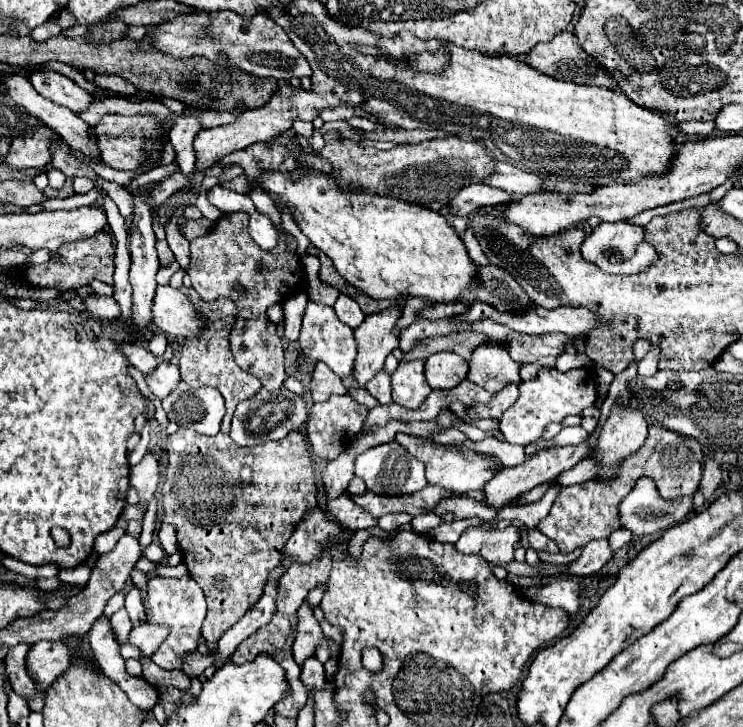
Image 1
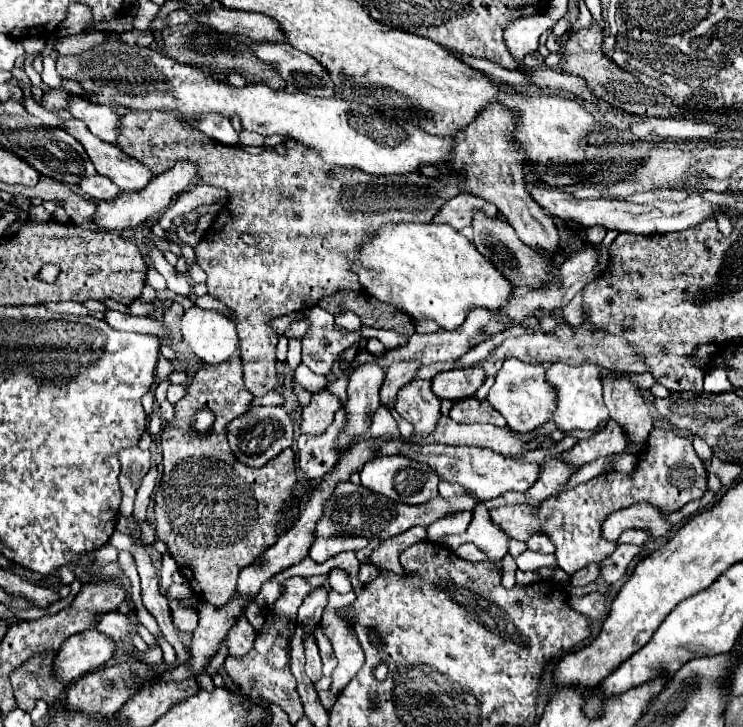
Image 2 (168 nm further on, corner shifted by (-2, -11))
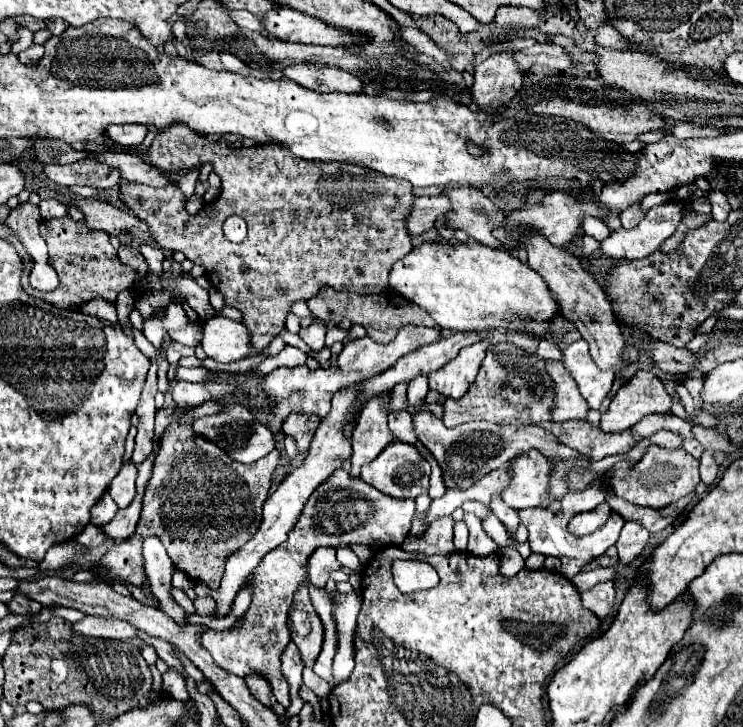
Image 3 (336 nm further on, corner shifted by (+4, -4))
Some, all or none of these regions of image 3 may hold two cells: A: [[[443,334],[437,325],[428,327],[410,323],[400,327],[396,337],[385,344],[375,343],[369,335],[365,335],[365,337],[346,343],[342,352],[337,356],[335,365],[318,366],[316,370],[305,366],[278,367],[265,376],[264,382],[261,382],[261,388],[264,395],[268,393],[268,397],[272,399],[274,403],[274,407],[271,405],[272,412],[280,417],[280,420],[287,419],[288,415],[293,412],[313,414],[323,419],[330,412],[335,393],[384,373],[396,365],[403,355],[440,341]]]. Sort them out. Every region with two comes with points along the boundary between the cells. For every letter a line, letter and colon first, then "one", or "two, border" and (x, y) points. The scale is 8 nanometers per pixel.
A: one

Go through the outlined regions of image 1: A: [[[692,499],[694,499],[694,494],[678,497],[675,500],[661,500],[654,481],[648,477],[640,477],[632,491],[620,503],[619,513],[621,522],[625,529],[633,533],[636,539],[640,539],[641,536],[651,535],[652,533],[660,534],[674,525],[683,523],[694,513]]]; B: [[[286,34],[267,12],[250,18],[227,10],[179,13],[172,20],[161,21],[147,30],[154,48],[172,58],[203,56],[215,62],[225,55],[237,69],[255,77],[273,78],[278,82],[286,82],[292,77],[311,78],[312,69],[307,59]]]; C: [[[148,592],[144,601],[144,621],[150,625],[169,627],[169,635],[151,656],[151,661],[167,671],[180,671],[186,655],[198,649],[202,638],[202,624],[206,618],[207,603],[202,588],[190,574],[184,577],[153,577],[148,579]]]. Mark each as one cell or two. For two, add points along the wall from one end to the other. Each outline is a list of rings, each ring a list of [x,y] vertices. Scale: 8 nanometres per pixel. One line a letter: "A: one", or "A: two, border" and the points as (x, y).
A: one
B: one
C: one

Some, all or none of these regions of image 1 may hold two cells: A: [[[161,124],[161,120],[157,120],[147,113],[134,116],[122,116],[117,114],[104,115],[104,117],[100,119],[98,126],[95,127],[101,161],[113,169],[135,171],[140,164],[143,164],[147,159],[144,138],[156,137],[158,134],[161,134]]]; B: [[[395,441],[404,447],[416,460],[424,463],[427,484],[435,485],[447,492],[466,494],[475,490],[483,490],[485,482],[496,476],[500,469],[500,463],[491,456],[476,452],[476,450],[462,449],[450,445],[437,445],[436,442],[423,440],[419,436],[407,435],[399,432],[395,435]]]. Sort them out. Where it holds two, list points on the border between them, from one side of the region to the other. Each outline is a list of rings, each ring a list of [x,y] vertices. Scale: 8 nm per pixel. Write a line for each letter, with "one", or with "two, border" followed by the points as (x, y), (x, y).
A: one
B: one

